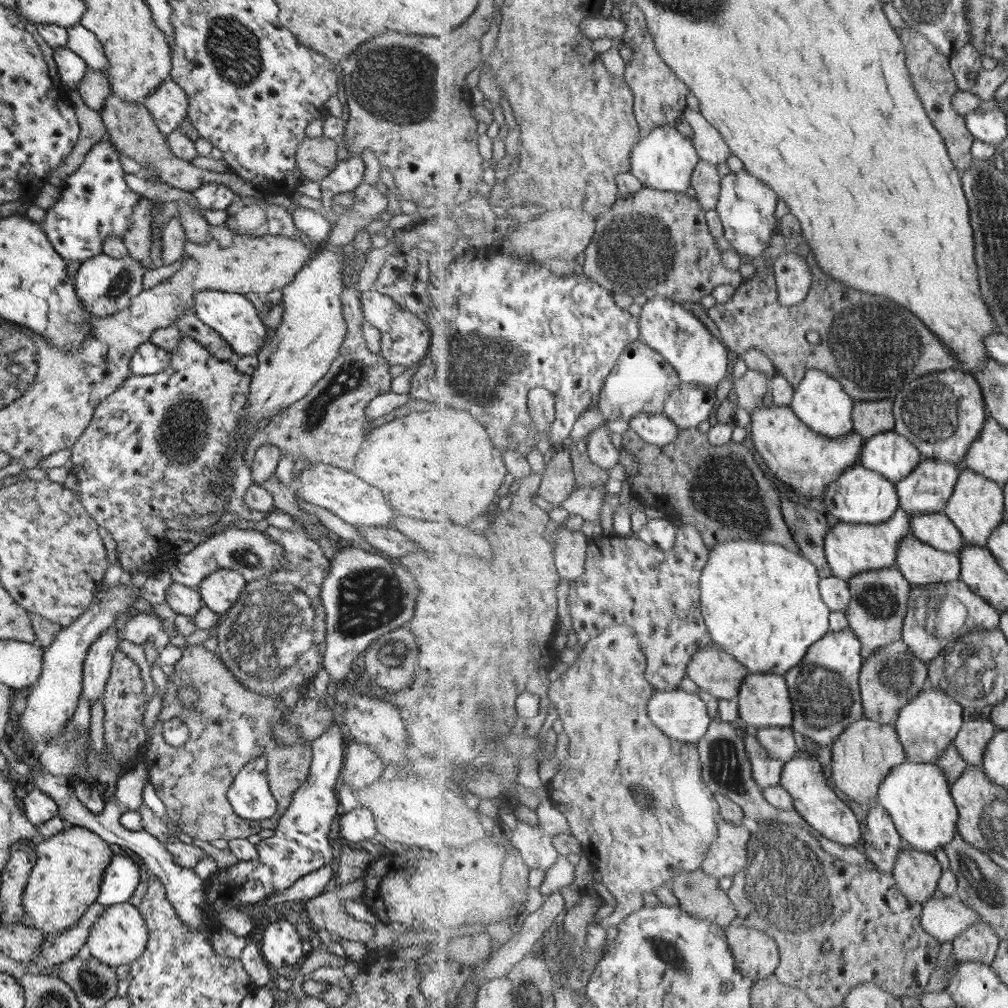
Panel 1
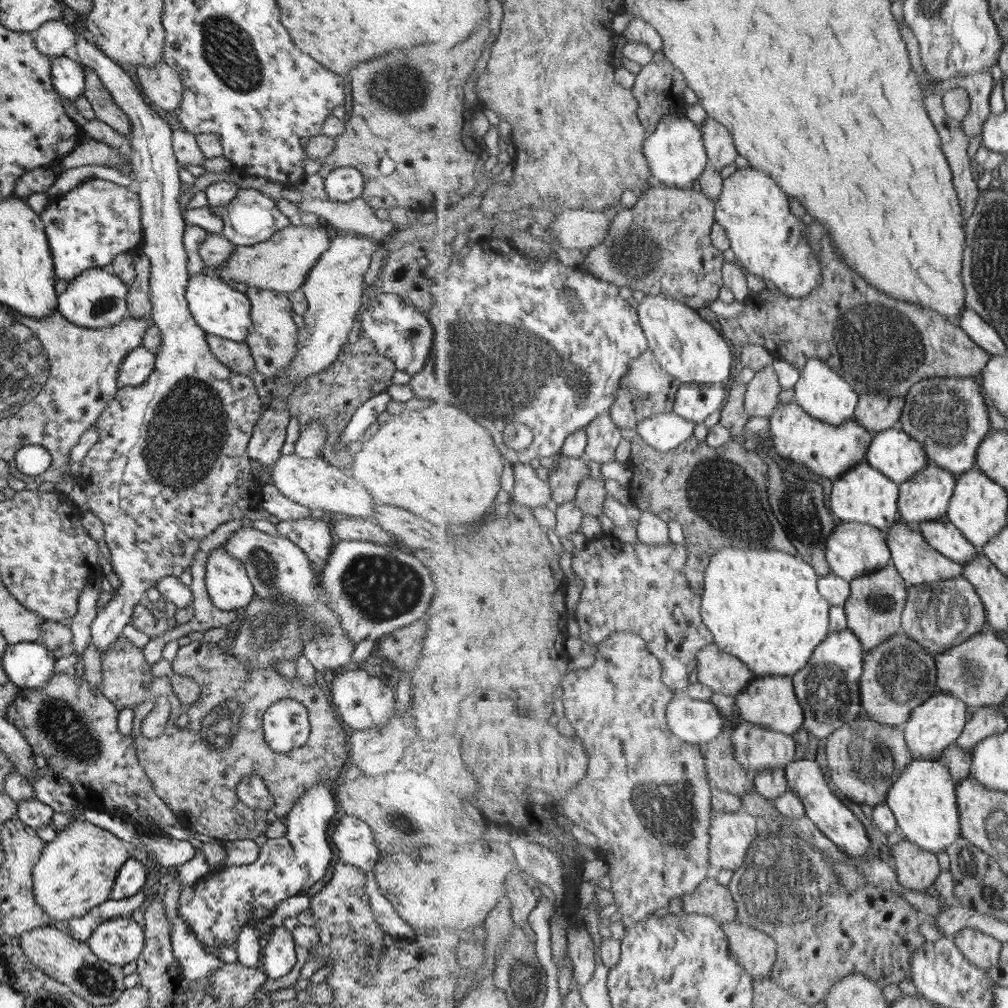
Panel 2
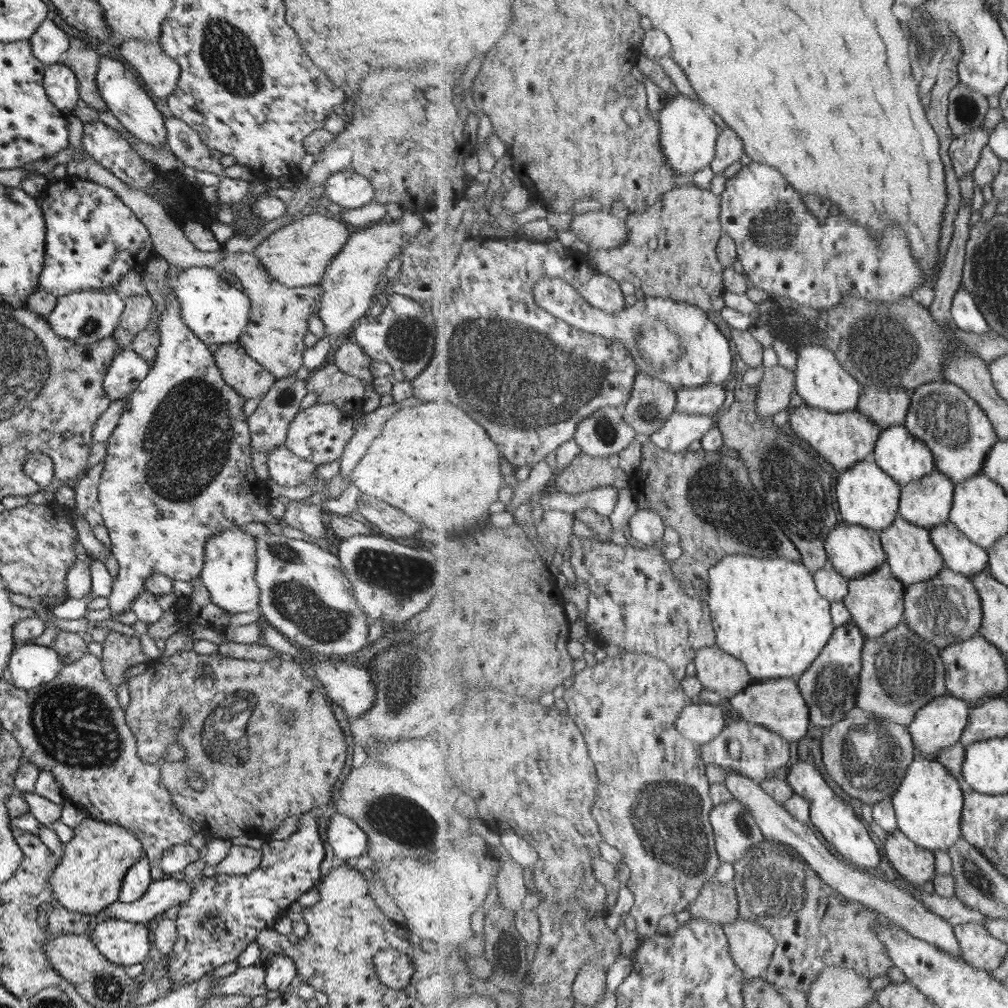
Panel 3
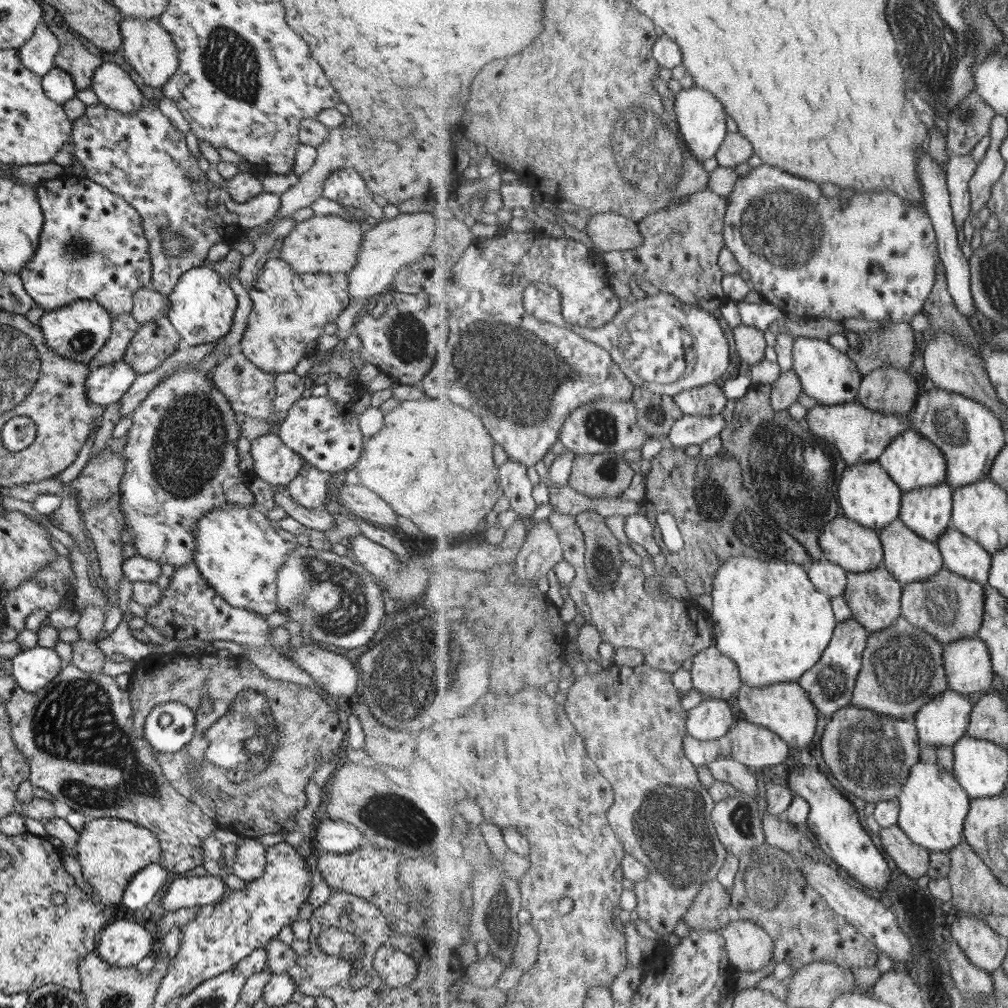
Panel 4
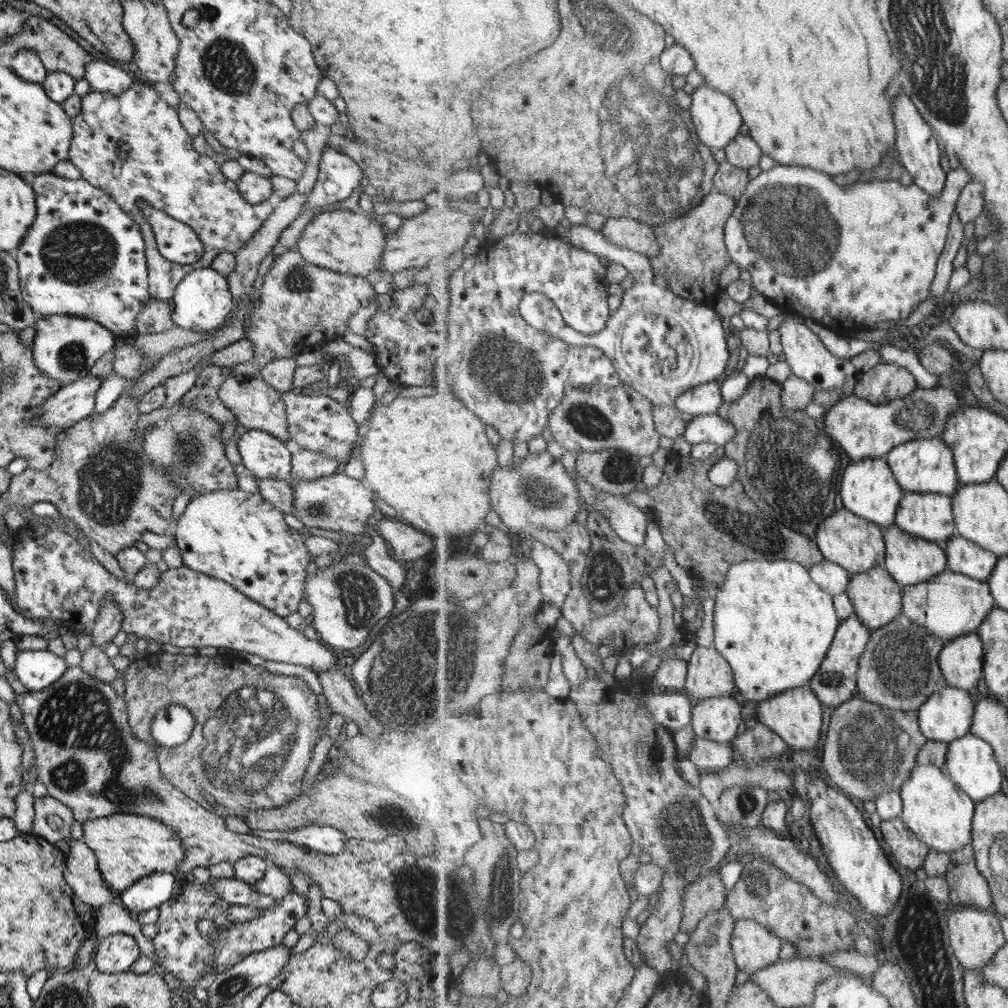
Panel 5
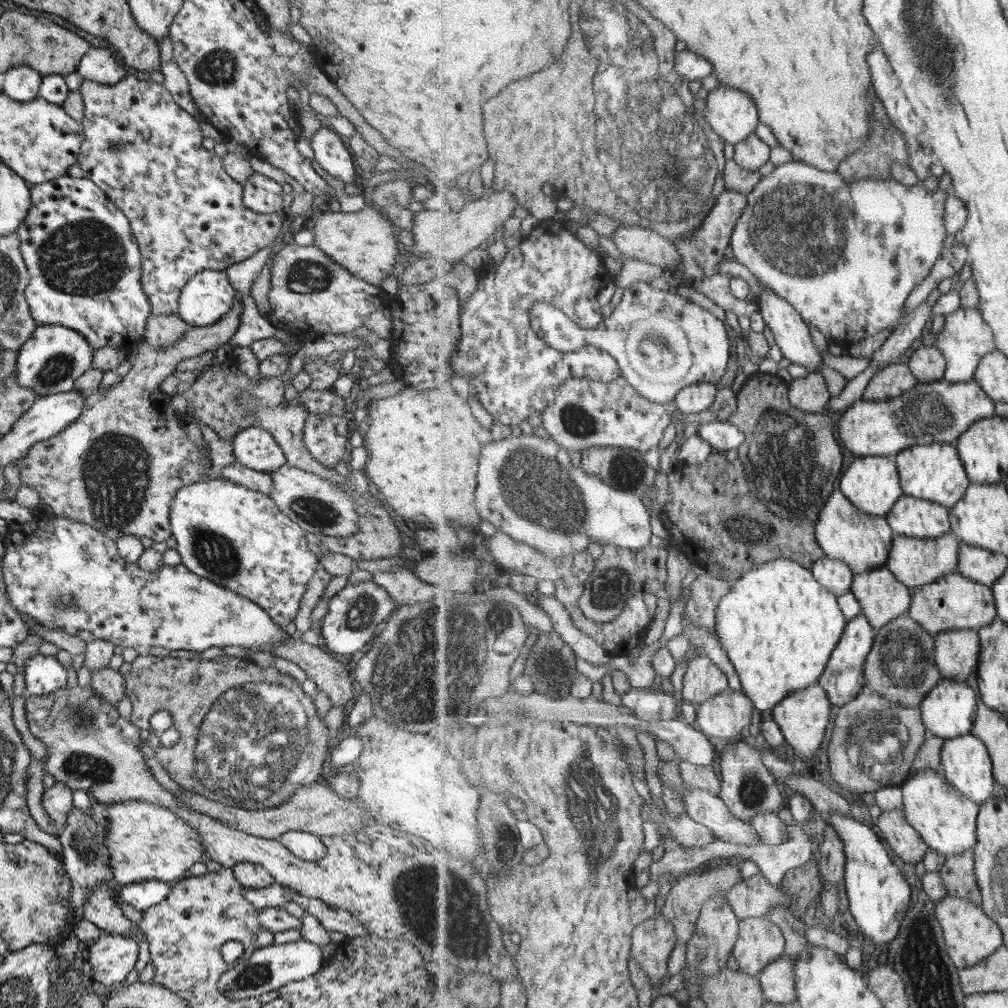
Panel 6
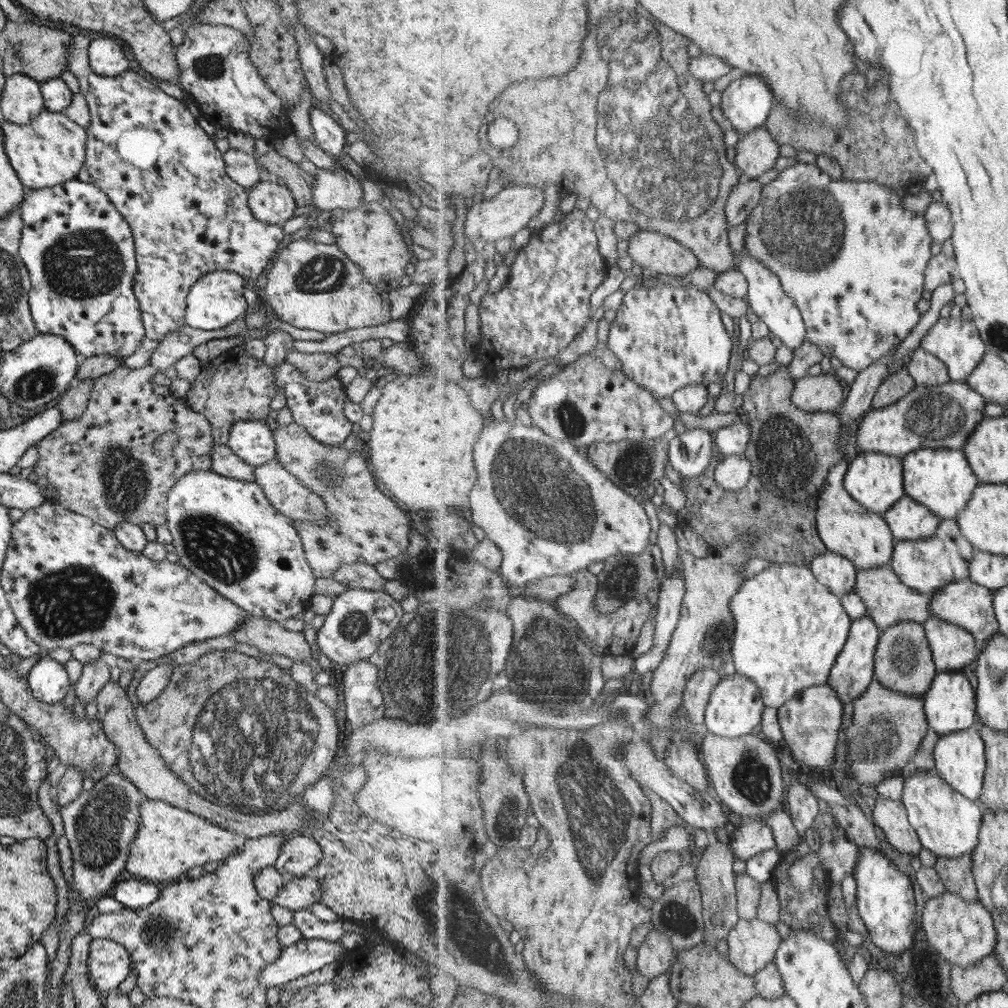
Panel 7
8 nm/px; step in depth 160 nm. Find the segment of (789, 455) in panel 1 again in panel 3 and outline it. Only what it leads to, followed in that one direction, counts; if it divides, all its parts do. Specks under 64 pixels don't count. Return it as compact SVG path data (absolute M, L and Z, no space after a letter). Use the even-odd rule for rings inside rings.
M801 404L799 407L789 409L788 414L791 430L813 446L817 456L822 456L837 470L846 471L862 460L871 459L882 433L879 425L857 409L843 414L831 414L821 408Z

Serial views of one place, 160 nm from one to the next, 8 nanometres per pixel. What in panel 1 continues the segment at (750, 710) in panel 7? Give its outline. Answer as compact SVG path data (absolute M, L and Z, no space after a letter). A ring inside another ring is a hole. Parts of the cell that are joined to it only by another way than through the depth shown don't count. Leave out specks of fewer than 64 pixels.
M658 690L648 704L652 721L665 734L688 743L698 743L707 734L713 718L704 697L683 691Z

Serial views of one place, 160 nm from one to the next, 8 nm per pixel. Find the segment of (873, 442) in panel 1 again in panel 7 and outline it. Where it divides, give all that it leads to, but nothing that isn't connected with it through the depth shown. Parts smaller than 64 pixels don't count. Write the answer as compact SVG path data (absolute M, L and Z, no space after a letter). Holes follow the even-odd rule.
M922 448L910 452L902 459L904 462L905 493L914 500L932 509L942 519L956 519L968 507L980 480L971 468L968 456L962 449Z

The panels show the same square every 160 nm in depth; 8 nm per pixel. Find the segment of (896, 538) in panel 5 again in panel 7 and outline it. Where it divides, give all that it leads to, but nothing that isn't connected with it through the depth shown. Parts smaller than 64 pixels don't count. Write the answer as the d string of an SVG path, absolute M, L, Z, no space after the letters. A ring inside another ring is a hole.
M942 519L935 535L927 539L897 541L889 566L901 581L925 596L933 597L940 588L970 576L970 564L977 549L965 538L956 519Z

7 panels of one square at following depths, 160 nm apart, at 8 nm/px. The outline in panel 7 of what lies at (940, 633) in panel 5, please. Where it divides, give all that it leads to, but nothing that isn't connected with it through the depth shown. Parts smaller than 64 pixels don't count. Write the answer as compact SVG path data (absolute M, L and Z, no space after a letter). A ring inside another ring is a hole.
M968 577L938 590L938 593L932 597L932 614L951 624L965 628L973 634L980 654L986 642L1000 632L1000 624L994 608L995 595L990 588L981 586Z

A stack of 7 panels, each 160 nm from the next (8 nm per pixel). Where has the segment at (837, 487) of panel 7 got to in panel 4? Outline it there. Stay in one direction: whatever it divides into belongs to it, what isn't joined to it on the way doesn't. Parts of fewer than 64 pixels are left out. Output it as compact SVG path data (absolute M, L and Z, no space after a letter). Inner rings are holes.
M843 515L825 526L820 534L820 545L825 559L842 566L849 573L864 573L883 566L884 545L880 533Z

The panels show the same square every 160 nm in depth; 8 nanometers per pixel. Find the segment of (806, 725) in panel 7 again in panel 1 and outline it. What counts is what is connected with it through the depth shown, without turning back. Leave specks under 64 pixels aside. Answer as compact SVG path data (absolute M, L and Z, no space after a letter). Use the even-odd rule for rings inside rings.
M749 673L744 680L737 698L740 704L740 718L749 728L792 727L794 724L794 704L785 675L771 673Z

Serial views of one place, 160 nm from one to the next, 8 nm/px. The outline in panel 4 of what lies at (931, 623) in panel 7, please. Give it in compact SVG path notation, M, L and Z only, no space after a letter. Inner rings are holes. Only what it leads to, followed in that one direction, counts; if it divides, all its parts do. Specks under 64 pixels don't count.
M974 636L951 643L944 649L944 659L951 689L964 695L991 692L996 671L983 639Z

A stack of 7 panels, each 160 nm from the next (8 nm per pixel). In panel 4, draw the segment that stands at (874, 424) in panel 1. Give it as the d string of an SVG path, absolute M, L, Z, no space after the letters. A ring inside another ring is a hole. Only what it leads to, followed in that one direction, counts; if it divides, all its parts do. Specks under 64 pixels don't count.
M881 368L864 376L857 401L875 412L897 416L909 413L919 396L917 380L907 369Z

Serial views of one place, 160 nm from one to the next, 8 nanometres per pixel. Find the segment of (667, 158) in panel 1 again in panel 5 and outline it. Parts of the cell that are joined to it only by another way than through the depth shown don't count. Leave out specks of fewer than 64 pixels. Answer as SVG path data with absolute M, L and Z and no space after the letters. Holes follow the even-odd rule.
M707 84L697 87L692 94L690 114L701 142L714 151L725 150L732 144L744 124L736 101Z

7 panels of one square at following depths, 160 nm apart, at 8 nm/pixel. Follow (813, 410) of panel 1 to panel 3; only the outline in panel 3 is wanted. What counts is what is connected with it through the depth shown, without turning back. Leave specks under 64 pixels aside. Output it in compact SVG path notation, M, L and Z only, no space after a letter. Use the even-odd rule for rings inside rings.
M811 344L805 348L797 348L796 351L798 363L795 386L797 394L804 401L803 404L821 408L831 414L843 414L843 412L858 409L864 389L856 378L840 364L836 354L828 346Z

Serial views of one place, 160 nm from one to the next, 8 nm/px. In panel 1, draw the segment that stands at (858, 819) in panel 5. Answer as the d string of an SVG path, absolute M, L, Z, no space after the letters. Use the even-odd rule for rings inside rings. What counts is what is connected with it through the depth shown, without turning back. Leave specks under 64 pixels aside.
M797 758L784 763L782 781L780 785L785 787L794 798L794 806L822 836L847 847L855 847L861 842L861 824L853 810L833 792L829 786L823 766L811 758Z

